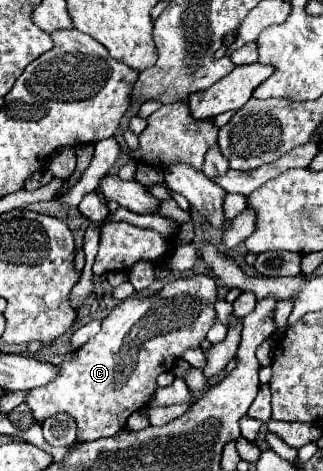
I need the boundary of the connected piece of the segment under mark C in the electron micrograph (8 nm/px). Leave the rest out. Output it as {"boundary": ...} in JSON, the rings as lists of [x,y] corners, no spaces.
{"boundary":[[[195,273],[173,279],[151,297],[129,297],[121,301],[103,321],[101,331],[91,337],[73,361],[61,363],[61,373],[47,387],[27,395],[27,405],[37,421],[55,413],[69,413],[79,427],[79,441],[95,441],[117,435],[131,413],[149,403],[157,389],[157,377],[171,371],[187,349],[197,349],[215,323],[217,283],[213,277]]]}

